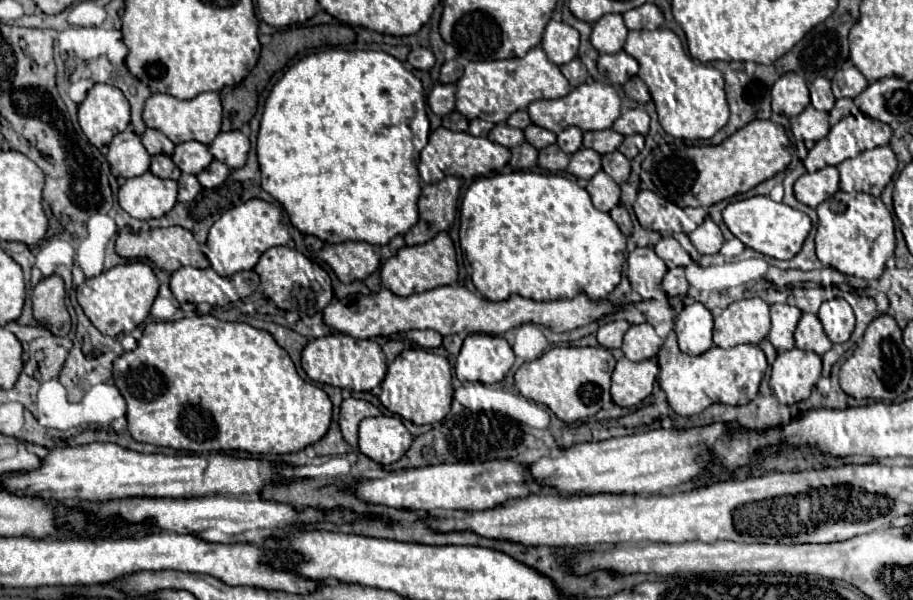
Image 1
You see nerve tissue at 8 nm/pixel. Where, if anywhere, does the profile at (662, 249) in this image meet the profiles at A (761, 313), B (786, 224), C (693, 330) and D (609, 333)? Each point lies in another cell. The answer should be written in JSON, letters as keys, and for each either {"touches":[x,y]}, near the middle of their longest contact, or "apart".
{"A":"apart","B":"apart","C":"apart","D":"apart"}

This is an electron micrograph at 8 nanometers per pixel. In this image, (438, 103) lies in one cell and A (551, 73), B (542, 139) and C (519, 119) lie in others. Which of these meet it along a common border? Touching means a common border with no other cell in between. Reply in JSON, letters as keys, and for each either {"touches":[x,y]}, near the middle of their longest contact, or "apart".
{"A":{"touches":[455,96]},"B":"apart","C":"apart"}

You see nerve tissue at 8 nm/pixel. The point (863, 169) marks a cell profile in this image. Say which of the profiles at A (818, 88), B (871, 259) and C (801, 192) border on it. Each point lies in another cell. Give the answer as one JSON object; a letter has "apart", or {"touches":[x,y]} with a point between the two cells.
{"A":"apart","B":{"touches":[859,191]},"C":{"touches":[839,177]}}

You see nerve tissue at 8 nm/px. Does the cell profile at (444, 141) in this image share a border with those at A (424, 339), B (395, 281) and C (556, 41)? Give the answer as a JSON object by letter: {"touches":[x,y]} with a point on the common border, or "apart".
{"A":"apart","B":"apart","C":"apart"}

